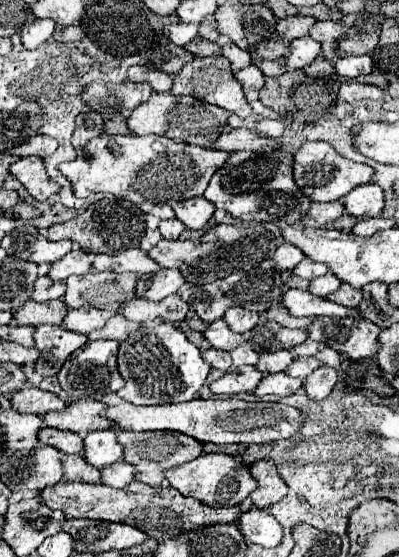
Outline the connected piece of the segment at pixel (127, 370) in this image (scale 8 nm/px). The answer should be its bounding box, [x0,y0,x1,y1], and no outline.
[116,324,210,406]

